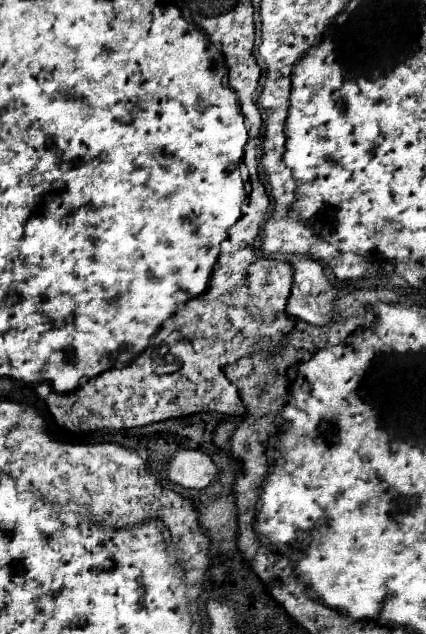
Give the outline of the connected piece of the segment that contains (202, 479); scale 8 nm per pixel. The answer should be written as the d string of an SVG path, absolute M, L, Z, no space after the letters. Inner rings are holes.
M178 450L168 458L166 476L172 484L184 488L206 488L218 474L218 468L210 460L210 456L198 450Z

